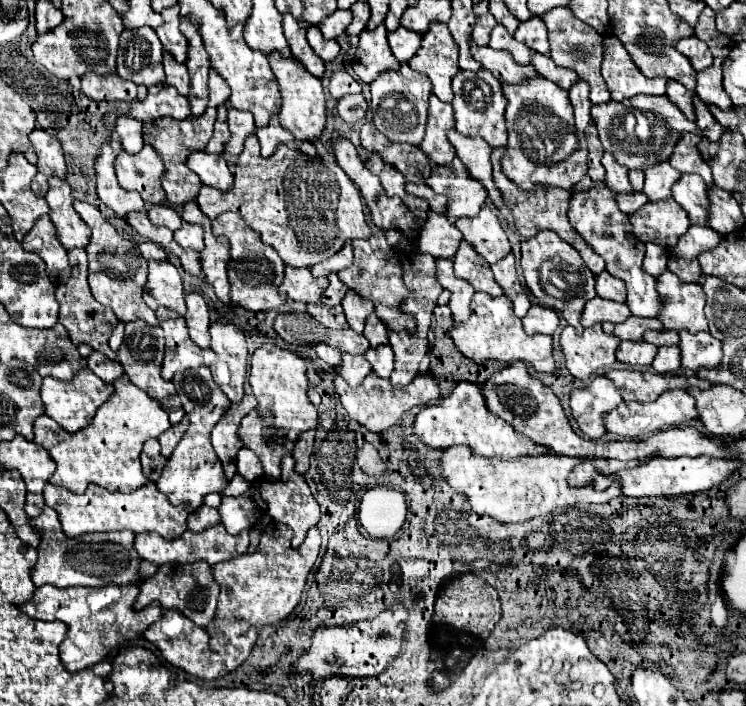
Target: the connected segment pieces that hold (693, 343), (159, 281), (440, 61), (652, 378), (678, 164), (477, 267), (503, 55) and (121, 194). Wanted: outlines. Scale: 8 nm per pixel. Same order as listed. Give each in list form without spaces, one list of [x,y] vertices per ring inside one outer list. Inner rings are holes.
[[[680,332],[682,368],[698,372],[700,368],[718,368],[722,362],[722,342],[710,332]]]
[[[148,262],[148,282],[144,286],[144,302],[156,310],[158,306],[170,308],[180,316],[186,314],[182,280],[174,264],[170,262]]]
[[[432,22],[422,34],[420,50],[410,58],[410,68],[426,74],[432,82],[432,92],[442,102],[452,102],[452,78],[458,68],[458,44],[450,36],[444,22]]]
[[[608,370],[606,376],[614,380],[616,388],[620,390],[622,398],[636,400],[636,402],[654,402],[660,394],[674,388],[710,388],[712,384],[704,378],[698,378],[696,374],[674,374],[674,376],[662,376],[654,372],[632,372],[632,370]]]
[[[686,134],[680,136],[678,144],[674,146],[674,152],[670,156],[670,164],[678,170],[678,172],[694,172],[700,174],[706,180],[706,186],[712,186],[712,172],[708,168],[708,164],[702,160],[700,152],[698,152],[698,140],[702,136],[700,134]]]
[[[464,240],[460,242],[458,252],[454,254],[454,274],[474,286],[476,292],[486,292],[488,296],[502,296],[502,288],[498,288],[496,280],[492,278],[490,264],[482,260],[482,256],[476,256],[474,248],[466,244]]]
[[[470,40],[470,52],[472,52],[474,60],[482,62],[484,68],[490,70],[500,82],[516,84],[518,80],[538,76],[534,72],[532,64],[530,66],[518,66],[514,62],[514,58],[510,56],[510,52],[506,52],[506,50],[490,50],[488,46],[478,46],[478,44],[472,44],[472,40]]]
[[[110,136],[100,148],[100,152],[94,160],[94,168],[96,168],[96,190],[98,190],[100,200],[110,210],[114,210],[120,218],[124,218],[124,214],[132,212],[132,210],[144,212],[144,200],[138,196],[138,192],[124,190],[116,182],[114,156],[118,156],[120,150],[122,150],[122,142],[116,136]]]

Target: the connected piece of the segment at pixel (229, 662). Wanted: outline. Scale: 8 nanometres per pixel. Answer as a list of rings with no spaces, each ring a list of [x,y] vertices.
[[[166,610],[162,614],[162,618],[158,622],[154,622],[142,636],[152,642],[160,654],[166,658],[166,662],[170,662],[176,668],[182,668],[184,672],[200,678],[200,680],[214,680],[220,676],[226,676],[228,672],[232,672],[234,668],[238,668],[250,654],[258,634],[256,628],[250,628],[244,636],[238,638],[236,648],[230,648],[230,652],[212,652],[208,646],[208,634],[204,628],[198,628],[196,624],[190,624],[190,620],[186,616],[182,616],[182,612],[178,610]]]

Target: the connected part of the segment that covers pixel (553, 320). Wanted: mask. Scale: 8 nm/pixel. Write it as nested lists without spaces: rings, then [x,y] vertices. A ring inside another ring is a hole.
[[[534,304],[528,314],[522,318],[526,334],[554,334],[558,328],[558,314],[550,308]]]

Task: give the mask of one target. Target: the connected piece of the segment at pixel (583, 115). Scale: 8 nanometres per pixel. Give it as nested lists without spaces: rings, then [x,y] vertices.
[[[578,80],[572,84],[572,88],[568,90],[570,92],[570,100],[572,100],[572,106],[574,106],[574,116],[576,116],[576,128],[578,130],[584,130],[590,122],[590,98],[588,98],[588,84],[584,80]]]

